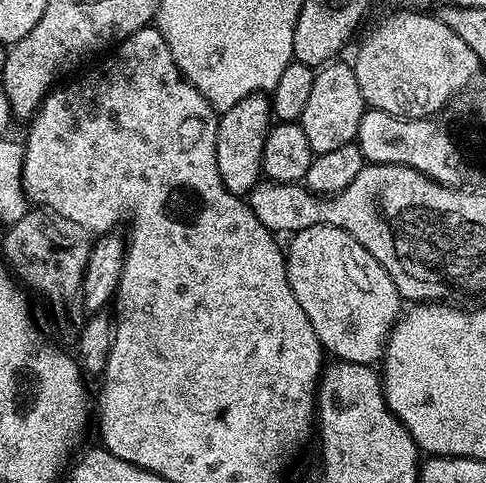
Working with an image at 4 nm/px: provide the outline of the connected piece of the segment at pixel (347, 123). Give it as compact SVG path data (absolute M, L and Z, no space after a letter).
M335 60L315 73L308 104L304 104L300 125L314 154L332 152L332 148L344 148L344 144L355 141L360 120L368 109L357 84L353 65L349 61L342 61Z

